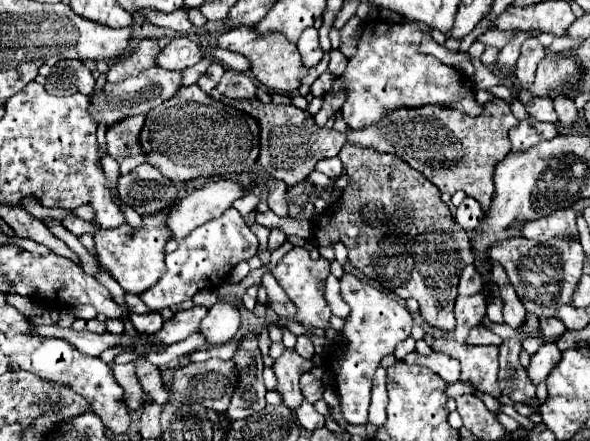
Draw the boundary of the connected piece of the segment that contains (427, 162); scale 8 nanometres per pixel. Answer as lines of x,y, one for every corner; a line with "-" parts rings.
493,99
483,105
483,113
477,117
441,105
395,109
377,125
361,131
347,131
345,139
397,155
423,173
441,193
461,189
469,197
475,197
485,211
491,207
493,199
493,169
511,151
507,129
513,125
517,125
517,119
513,117
509,103

